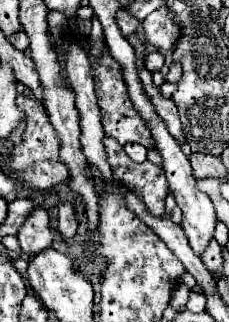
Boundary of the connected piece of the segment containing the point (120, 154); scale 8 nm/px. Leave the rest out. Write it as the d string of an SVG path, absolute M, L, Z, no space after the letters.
M104 137L104 147L108 153L108 163L114 169L114 175L124 185L128 185L132 193L136 193L144 201L148 213L152 213L154 217L162 217L164 199L168 195L168 183L164 181L164 169L160 169L160 165L154 165L150 161L134 163L124 153L122 145L112 137Z

